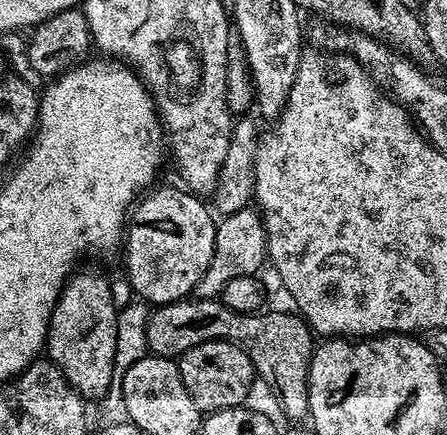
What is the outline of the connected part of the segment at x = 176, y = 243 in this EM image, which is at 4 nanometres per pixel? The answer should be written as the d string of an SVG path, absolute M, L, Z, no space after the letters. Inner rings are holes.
M155 187L140 196L130 210L129 224L125 230L125 250L127 249L127 277L139 297L148 301L148 306L158 307L174 301L190 298L199 280L211 265L215 246L216 218L212 210L202 205L200 198L186 188L159 189Z

